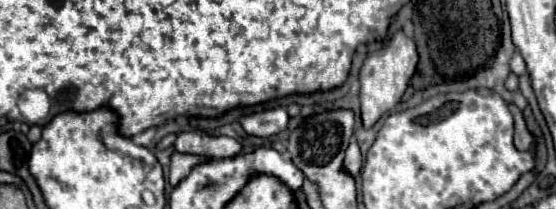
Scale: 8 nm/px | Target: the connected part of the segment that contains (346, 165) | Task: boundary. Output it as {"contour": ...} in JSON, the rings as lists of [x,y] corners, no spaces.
{"contour":[[[355,138],[351,140],[347,152],[345,152],[345,160],[343,160],[343,170],[349,172],[353,178],[359,174],[361,170],[361,152],[359,152],[359,146],[355,142]]]}

